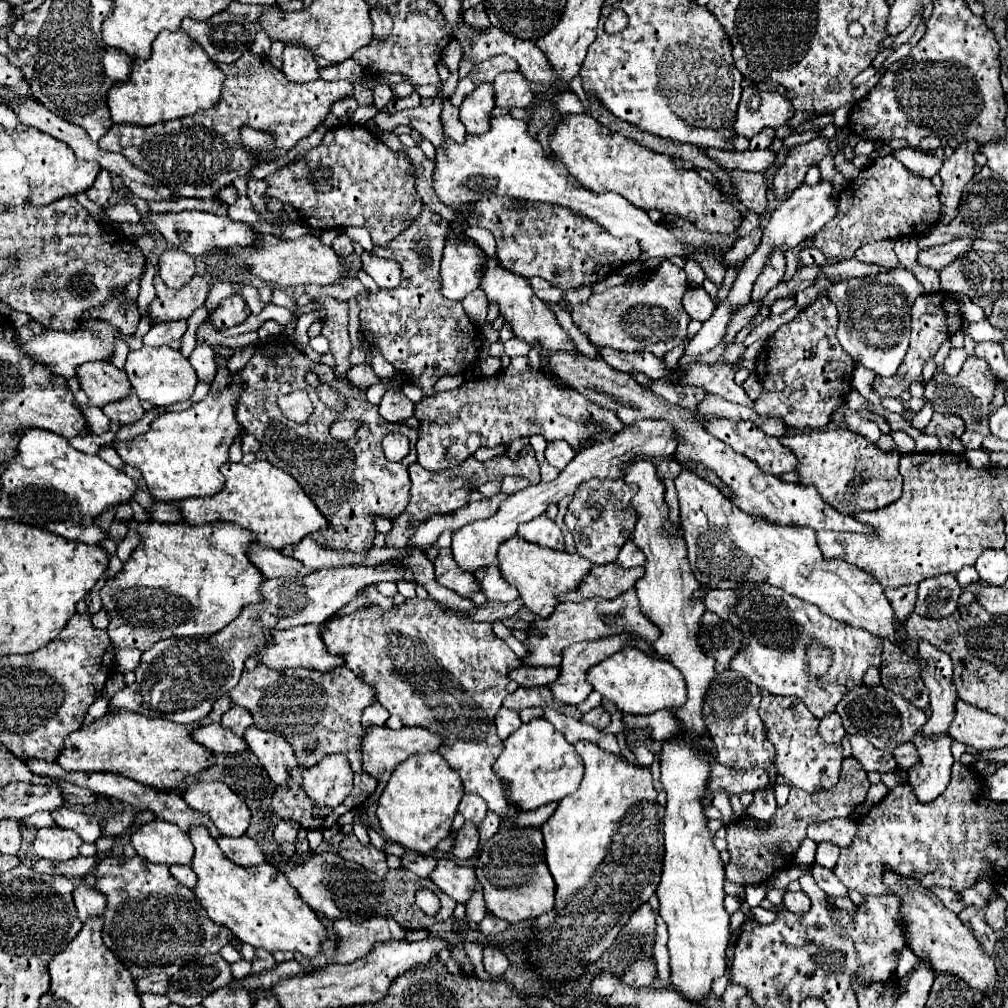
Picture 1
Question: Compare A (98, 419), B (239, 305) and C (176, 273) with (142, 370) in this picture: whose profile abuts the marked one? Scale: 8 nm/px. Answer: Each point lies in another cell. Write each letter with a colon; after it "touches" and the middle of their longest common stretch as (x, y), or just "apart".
A: apart
B: apart
C: apart

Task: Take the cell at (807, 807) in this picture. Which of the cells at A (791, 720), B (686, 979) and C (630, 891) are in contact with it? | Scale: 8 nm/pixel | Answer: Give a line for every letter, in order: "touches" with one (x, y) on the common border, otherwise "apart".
A: touches (821, 790)
B: touches (724, 872)
C: apart

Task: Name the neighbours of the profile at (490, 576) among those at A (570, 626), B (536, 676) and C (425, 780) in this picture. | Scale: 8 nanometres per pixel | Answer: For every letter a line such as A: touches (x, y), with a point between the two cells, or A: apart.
A: apart
B: apart
C: apart

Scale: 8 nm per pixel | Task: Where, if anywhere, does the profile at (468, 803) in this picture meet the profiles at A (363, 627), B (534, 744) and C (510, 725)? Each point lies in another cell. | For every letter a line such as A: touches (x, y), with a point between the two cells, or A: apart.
A: touches (480, 797)
B: apart
C: apart

